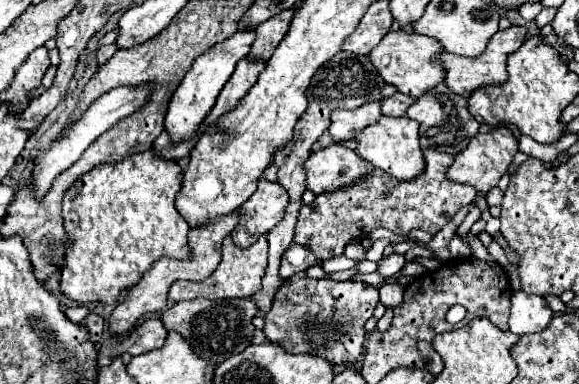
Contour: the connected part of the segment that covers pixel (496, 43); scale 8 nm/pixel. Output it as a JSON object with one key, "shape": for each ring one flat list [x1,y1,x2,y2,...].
{"shape":[[511,26,503,32,497,32,491,36,487,48,483,54,479,54,477,58,465,58,465,56,455,56,455,54,449,54,449,52,443,52,439,56,435,56,435,62,441,64,441,68,445,70,445,86,463,96,463,98,469,98,469,94,475,90,475,88,481,88,481,86,487,86,487,84,503,84,507,80,507,56,515,50,519,50,519,46,523,44,527,36,527,30,521,28,521,26]]}

